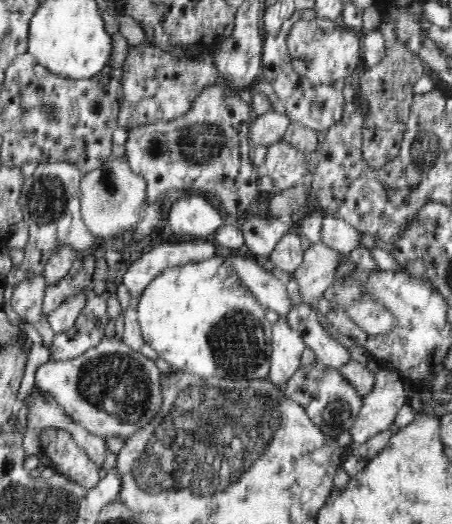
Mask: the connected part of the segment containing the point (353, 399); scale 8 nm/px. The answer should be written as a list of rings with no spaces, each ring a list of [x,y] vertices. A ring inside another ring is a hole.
[[[312,363],[300,366],[296,374],[286,383],[283,394],[286,398],[304,407],[306,414],[320,431],[327,437],[337,440],[344,430],[351,431],[355,418],[362,406],[362,397],[356,389],[346,382],[338,369]]]

